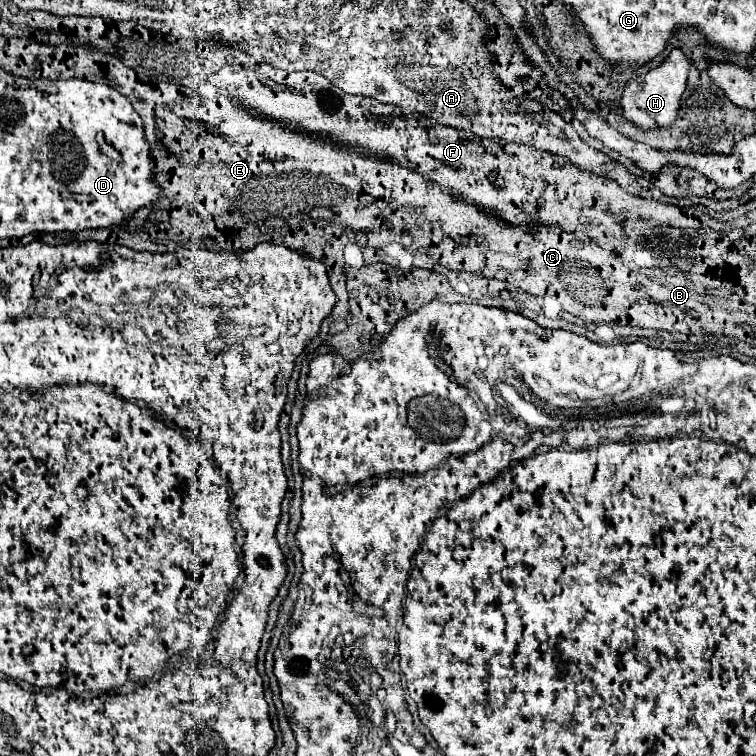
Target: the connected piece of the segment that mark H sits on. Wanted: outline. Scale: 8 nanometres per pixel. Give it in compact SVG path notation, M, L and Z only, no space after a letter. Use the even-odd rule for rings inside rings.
M672 48L668 58L660 66L656 66L654 70L644 74L642 78L628 80L624 86L622 102L620 102L622 110L624 110L624 118L634 122L640 128L670 126L676 120L676 112L680 108L680 96L686 86L688 68L690 68L688 56L680 48Z

